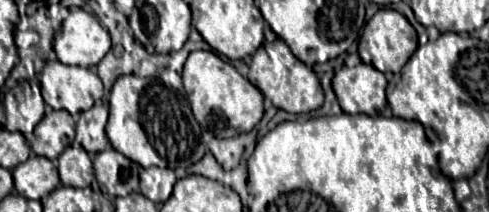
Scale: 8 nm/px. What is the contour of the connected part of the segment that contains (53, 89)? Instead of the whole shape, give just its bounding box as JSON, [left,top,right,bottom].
[41,60,103,118]

